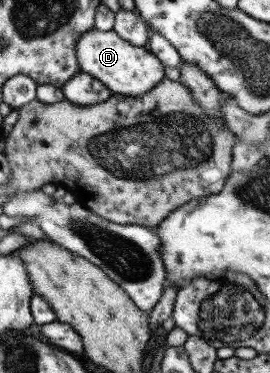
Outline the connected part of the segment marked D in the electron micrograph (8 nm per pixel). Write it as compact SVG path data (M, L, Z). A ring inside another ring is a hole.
M93 28L85 32L76 45L76 56L82 72L90 73L106 88L121 96L143 96L165 77L165 66L157 56L154 56L146 47L133 45L120 38L114 29L102 32Z

